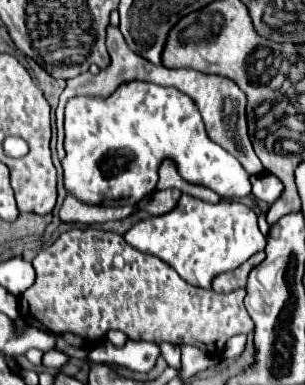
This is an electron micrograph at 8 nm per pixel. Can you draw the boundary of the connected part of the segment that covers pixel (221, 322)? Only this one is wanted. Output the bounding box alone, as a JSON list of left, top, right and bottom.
[20,229,254,359]

